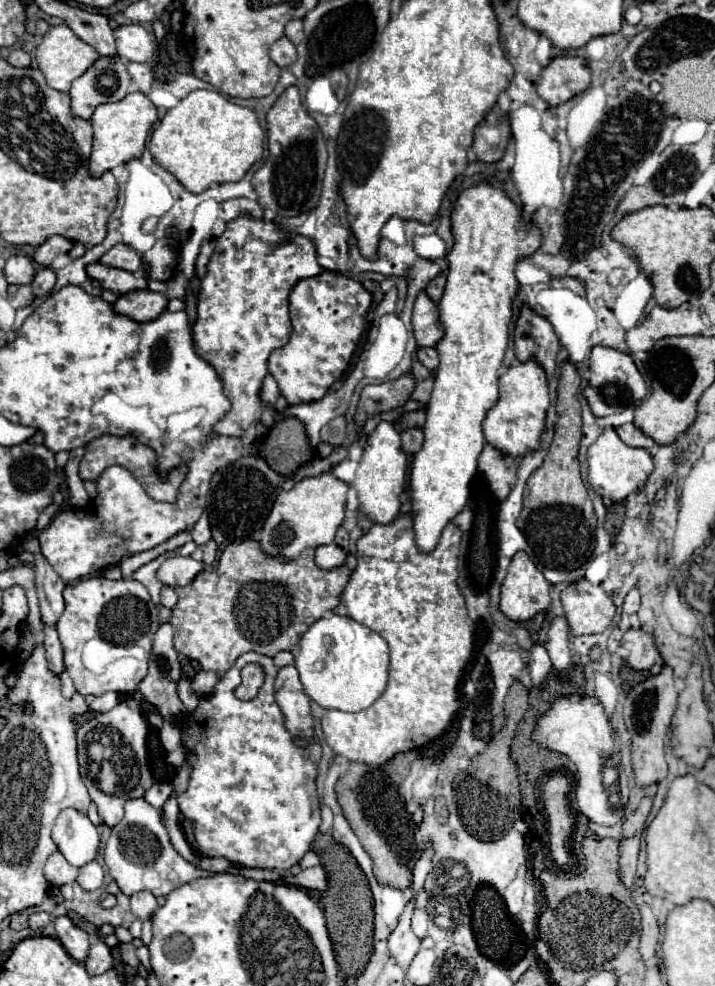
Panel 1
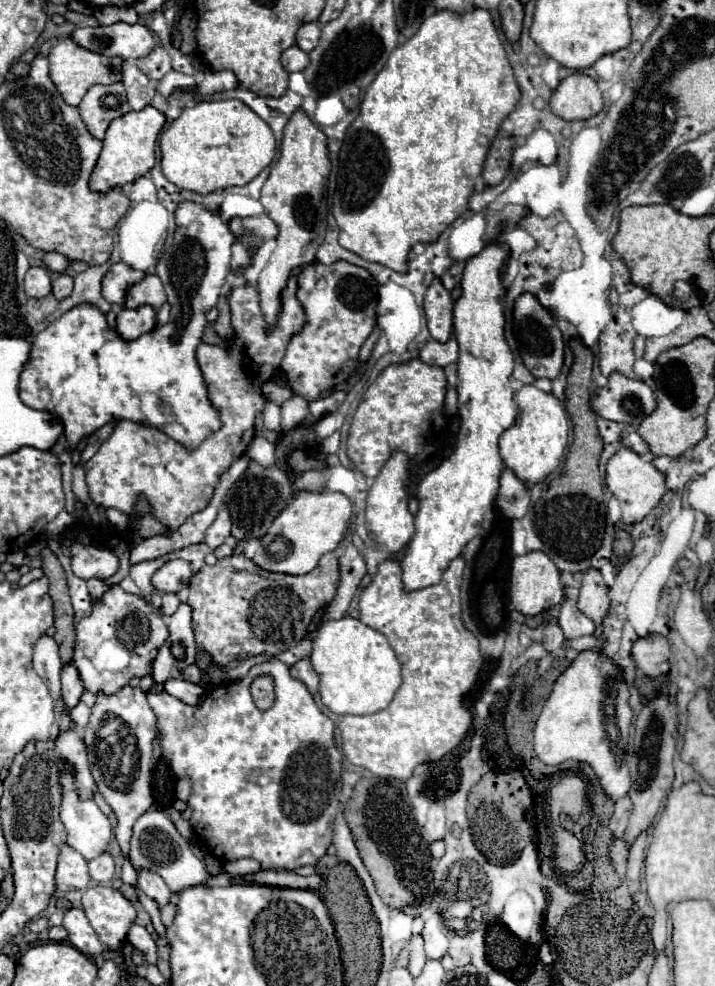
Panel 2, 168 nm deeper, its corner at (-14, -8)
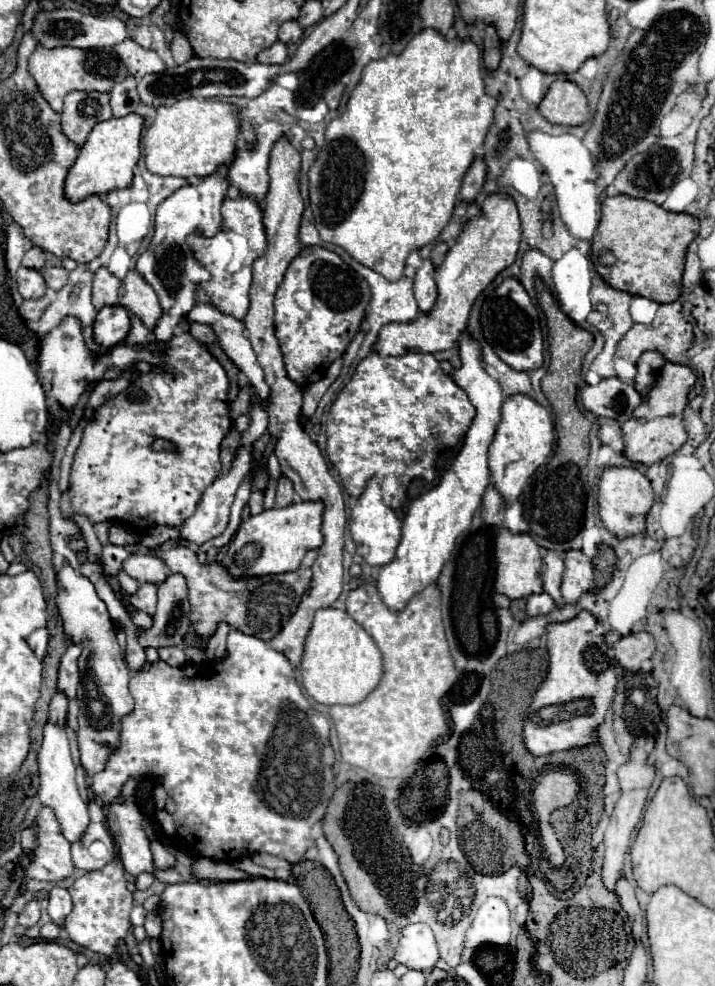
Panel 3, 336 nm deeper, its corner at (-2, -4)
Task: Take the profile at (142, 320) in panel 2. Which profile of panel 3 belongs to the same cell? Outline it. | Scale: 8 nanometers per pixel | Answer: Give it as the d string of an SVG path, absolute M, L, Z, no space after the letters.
M104 306L94 322L94 340L102 348L110 348L126 338L130 330L130 312L122 306Z

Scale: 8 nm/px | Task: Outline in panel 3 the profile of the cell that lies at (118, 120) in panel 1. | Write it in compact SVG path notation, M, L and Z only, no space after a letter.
M128 114L124 118L110 118L108 122L96 124L84 146L78 152L74 166L70 168L64 180L64 196L70 202L80 202L92 194L106 196L112 190L128 188L132 184L134 166L140 158L140 134L142 134L144 118L138 114Z

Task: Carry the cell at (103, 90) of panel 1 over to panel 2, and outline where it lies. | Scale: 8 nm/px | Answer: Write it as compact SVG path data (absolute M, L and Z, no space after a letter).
M114 82L108 86L96 84L96 86L88 88L86 96L78 104L78 110L80 110L80 116L86 124L86 128L90 130L90 134L94 138L102 140L110 120L124 116L126 112L132 110L132 106L128 104L124 84Z

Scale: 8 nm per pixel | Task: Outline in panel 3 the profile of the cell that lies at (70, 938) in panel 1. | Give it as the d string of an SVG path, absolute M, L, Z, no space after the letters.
M54 886L50 890L50 898L48 898L48 914L52 918L54 924L62 926L64 922L64 916L68 916L72 910L72 898L70 898L70 892L66 888L60 888L60 886Z

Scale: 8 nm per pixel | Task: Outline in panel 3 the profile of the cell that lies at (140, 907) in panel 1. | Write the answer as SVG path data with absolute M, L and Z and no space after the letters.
M128 780L120 792L124 800L110 802L108 828L118 840L120 858L124 862L126 872L138 876L140 872L152 872L152 850L146 820L132 802L134 788L136 780Z

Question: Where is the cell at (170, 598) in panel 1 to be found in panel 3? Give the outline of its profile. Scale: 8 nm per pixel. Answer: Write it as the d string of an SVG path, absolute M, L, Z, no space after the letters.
M150 582L140 584L138 592L130 596L130 602L138 610L154 614L154 610L156 610L156 584L150 584Z

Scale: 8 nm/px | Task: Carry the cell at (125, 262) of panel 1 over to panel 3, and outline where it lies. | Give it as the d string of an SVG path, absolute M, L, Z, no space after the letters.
M100 268L94 274L94 286L92 286L92 306L96 310L104 308L104 306L116 306L118 302L118 288L120 288L120 280L110 274L106 268Z

